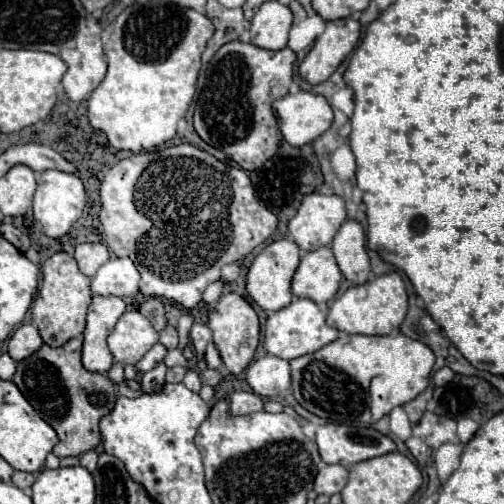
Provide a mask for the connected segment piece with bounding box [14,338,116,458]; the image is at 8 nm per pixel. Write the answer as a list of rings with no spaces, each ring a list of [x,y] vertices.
[[[72,338],[58,348],[44,344],[38,352],[18,362],[14,374],[14,384],[18,386],[18,390],[32,404],[32,408],[56,430],[60,442],[54,446],[54,454],[60,458],[80,456],[88,450],[94,450],[102,442],[98,430],[100,418],[110,414],[116,402],[114,382],[104,374],[86,370],[82,366],[80,352],[80,338]]]

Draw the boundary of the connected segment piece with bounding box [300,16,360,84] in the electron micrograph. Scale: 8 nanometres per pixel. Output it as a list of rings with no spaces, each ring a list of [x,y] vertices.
[[[342,18],[328,22],[324,34],[316,40],[304,62],[300,64],[300,76],[310,84],[328,80],[340,62],[354,50],[360,40],[360,22],[356,18]]]

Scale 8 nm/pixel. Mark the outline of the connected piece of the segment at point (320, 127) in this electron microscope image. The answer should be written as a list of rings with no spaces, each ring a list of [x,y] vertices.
[[[296,92],[276,100],[278,126],[282,136],[292,146],[304,146],[326,132],[334,120],[332,108],[322,94]]]

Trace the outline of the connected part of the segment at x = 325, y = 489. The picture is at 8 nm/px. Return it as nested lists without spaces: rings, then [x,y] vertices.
[[[330,464],[318,470],[318,476],[314,480],[314,490],[316,494],[326,494],[332,496],[340,492],[348,482],[348,470],[340,464]]]

